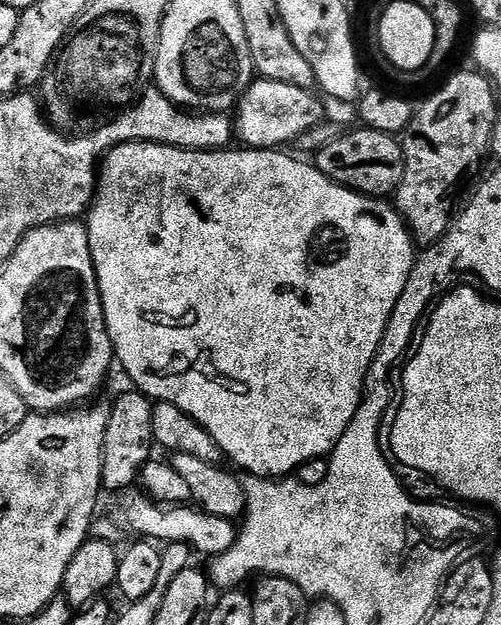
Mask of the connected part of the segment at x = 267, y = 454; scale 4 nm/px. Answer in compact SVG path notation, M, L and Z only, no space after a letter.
M121 143L111 148L105 158L100 160L99 174L97 176L97 189L93 193L93 201L87 212L87 226L89 229L89 244L91 245L91 257L97 274L99 293L103 301L103 313L107 333L111 337L111 345L116 362L121 363L123 370L129 374L129 379L134 388L142 395L149 396L150 400L159 403L170 403L175 405L183 413L187 413L219 445L222 456L234 463L234 468L242 467L242 472L258 475L260 479L283 479L297 473L300 467L312 459L324 459L332 455L347 425L355 417L365 393L365 380L369 377L369 370L373 364L373 358L381 348L383 333L387 329L387 321L391 321L391 313L395 313L395 305L399 305L399 297L403 297L403 289L407 289L407 281L413 272L415 262L415 240L409 234L409 228L405 226L405 220L401 218L396 206L392 202L381 197L372 195L361 195L349 187L340 187L332 183L327 176L321 172L312 162L304 163L293 155L284 155L286 152L281 149L222 149L219 151L188 151L182 147L172 147L162 143Z

